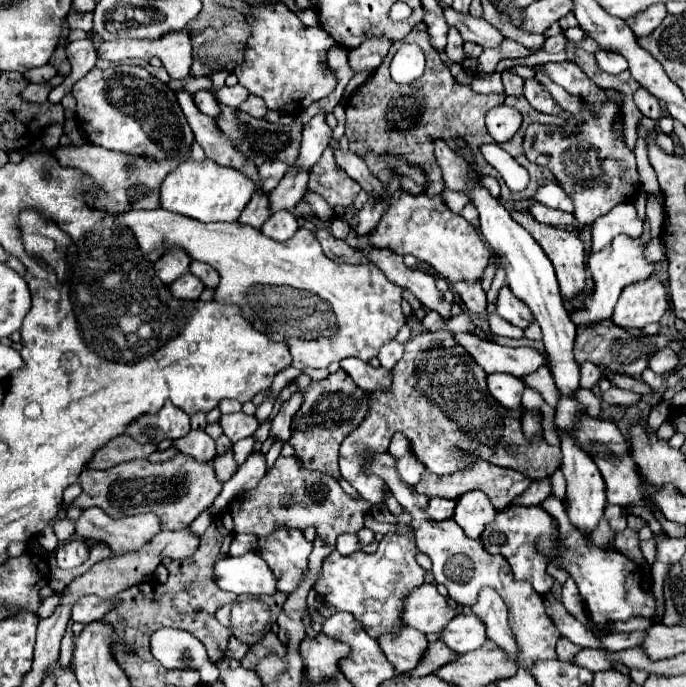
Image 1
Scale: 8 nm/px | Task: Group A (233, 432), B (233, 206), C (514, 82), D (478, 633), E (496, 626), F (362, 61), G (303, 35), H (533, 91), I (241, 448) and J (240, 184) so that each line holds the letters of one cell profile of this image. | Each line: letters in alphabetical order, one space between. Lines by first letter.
A
B J
C
D
E
F
G
H
I

